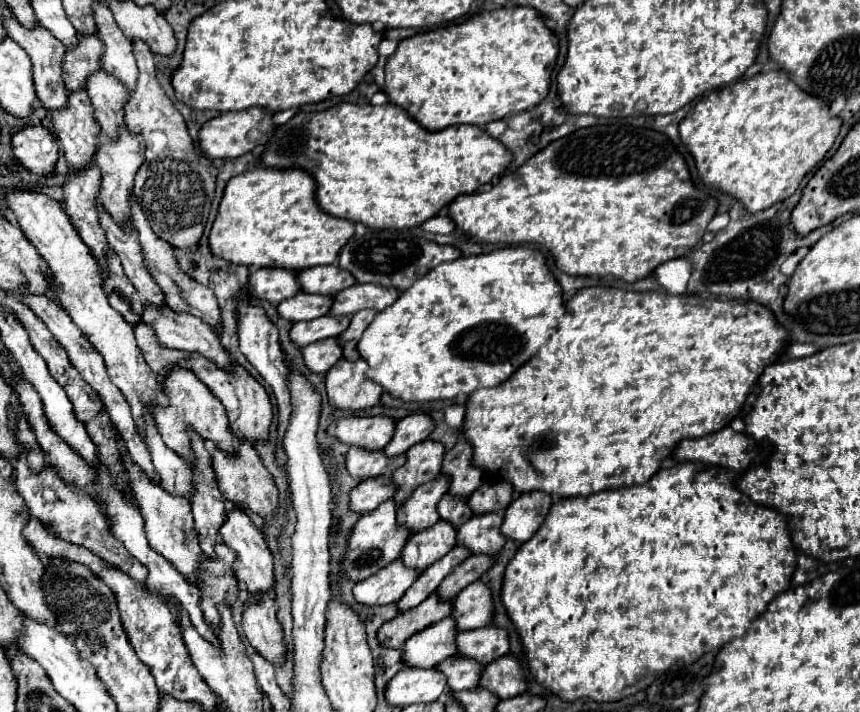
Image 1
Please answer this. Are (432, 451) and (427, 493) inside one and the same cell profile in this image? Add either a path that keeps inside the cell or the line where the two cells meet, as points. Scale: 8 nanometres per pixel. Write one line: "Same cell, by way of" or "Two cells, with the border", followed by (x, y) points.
Two cells, with the border (412, 494), (414, 490), (418, 489), (418, 486), (427, 484), (440, 475)

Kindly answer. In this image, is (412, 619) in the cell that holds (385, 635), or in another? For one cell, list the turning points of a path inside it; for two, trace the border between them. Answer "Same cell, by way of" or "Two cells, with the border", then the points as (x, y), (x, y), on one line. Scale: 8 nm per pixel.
Same cell, by way of (398, 627)

